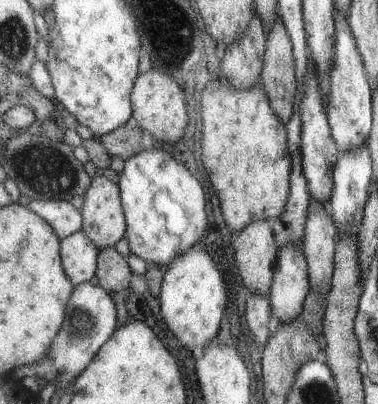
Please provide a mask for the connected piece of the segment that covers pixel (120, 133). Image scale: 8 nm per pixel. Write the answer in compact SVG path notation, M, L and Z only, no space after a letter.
M123 124L108 135L102 135L100 142L109 156L126 160L129 156L144 150L140 143L142 130L132 124Z

